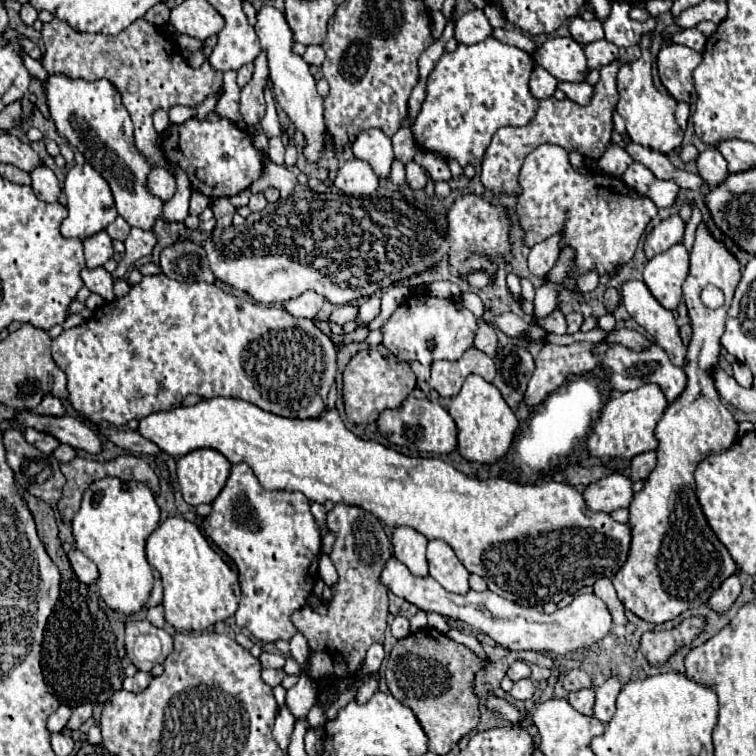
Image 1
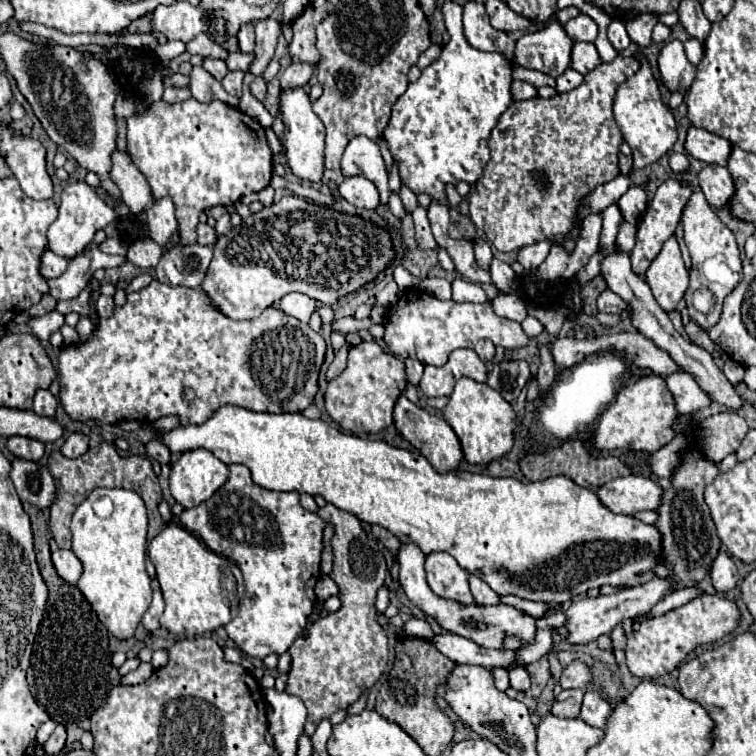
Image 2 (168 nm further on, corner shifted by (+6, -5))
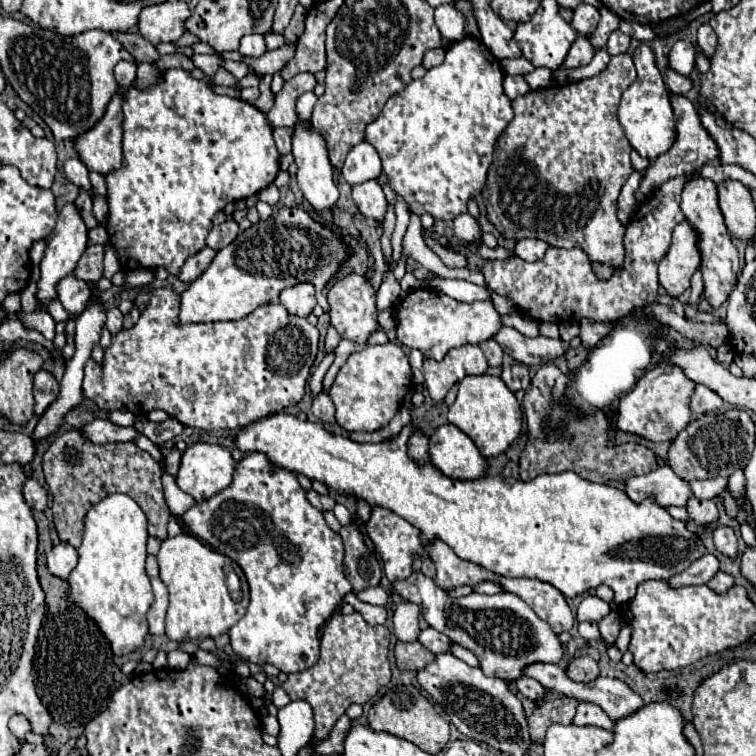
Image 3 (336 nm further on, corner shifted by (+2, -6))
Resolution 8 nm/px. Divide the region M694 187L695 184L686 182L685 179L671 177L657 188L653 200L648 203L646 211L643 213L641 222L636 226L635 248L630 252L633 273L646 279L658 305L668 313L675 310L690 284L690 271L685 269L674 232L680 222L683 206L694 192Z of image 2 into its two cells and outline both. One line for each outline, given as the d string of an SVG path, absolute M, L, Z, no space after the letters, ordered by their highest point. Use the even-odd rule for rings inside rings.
M671 177L657 188L653 200L648 203L646 211L643 213L641 222L636 226L637 239L635 240L635 248L630 252L633 273L644 276L651 262L661 252L664 242L674 236L674 232L678 227L677 224L679 224L682 216L683 206L685 206L692 192L694 192L694 187L695 184L686 182L685 179Z
M676 236L664 242L661 252L651 262L644 279L653 297L665 312L675 310L690 284L690 271L685 269Z

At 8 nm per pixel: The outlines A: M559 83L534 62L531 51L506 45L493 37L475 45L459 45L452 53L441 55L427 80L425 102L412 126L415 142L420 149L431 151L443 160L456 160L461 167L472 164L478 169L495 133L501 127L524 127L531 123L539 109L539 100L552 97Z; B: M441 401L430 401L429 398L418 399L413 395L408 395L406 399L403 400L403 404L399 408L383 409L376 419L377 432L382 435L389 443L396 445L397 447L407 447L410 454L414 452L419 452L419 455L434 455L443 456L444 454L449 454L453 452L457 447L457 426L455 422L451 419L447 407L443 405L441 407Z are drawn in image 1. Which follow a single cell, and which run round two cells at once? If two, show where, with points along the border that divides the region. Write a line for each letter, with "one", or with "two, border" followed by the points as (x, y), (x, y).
A: two, border (536, 64), (531, 69), (527, 84), (530, 92), (540, 99)
B: one

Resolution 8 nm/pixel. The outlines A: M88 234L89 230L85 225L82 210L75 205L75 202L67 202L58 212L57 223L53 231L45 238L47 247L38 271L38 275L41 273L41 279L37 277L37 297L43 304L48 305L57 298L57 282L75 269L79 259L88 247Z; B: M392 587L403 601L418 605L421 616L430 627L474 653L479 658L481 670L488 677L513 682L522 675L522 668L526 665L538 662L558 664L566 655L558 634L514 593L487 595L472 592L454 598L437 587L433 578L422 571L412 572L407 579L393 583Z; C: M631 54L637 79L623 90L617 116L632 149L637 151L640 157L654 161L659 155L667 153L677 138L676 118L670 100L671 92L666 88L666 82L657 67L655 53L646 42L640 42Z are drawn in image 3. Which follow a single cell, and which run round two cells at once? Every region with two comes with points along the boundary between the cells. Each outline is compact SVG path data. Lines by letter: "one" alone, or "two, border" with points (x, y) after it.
A: one
B: one
C: one

